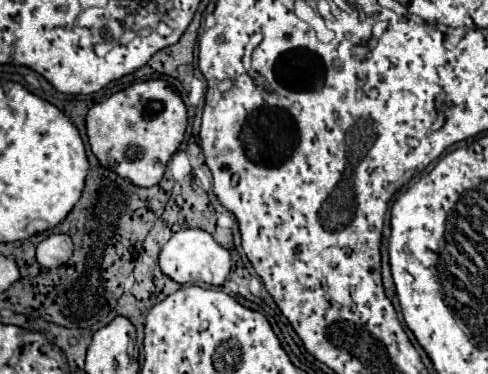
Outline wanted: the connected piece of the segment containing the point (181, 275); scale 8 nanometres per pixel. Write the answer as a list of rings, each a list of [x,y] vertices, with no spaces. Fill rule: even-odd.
[[[184,229],[172,235],[172,239],[160,251],[160,269],[172,281],[186,285],[186,283],[208,283],[208,285],[222,285],[230,273],[230,253],[218,245],[210,233],[202,229]]]

